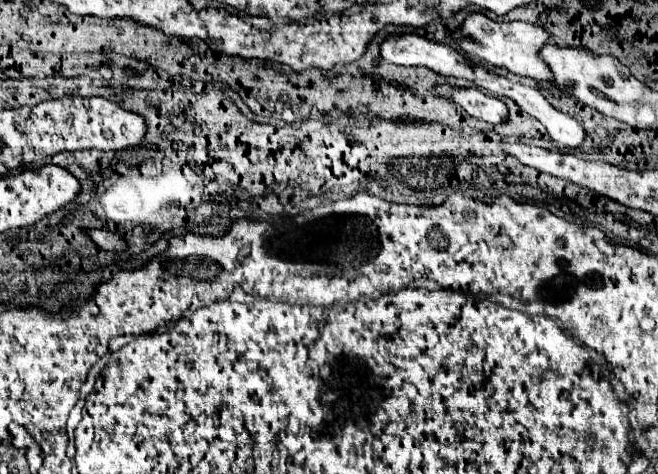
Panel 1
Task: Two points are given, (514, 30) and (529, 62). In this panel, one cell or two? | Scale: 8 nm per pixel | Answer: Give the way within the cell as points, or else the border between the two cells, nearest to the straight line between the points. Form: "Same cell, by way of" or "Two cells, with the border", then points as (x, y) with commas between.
Same cell, by way of (527, 45)

